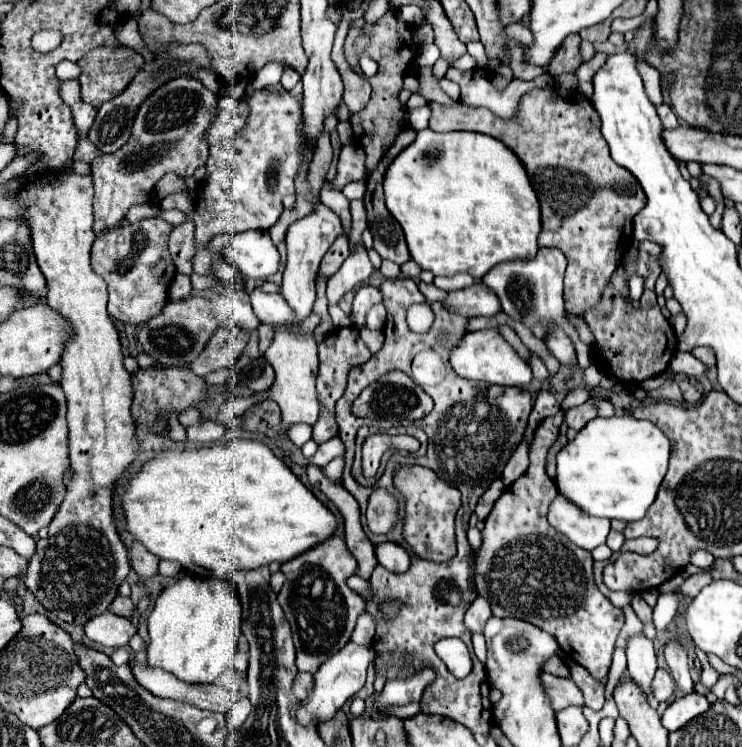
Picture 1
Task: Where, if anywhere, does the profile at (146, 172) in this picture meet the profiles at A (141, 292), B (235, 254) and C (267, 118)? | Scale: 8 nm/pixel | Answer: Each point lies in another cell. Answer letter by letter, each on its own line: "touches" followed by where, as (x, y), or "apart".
A: touches (110, 228)
B: apart
C: touches (208, 156)

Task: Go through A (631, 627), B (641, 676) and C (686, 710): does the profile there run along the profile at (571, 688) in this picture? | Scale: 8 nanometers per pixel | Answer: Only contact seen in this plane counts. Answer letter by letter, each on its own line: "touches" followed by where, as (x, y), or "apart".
A: apart
B: apart
C: apart

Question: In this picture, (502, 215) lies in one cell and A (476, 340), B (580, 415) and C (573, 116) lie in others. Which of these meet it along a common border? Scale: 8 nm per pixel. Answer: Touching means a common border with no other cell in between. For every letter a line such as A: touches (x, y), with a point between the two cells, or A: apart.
A: apart
B: apart
C: touches (517, 158)

